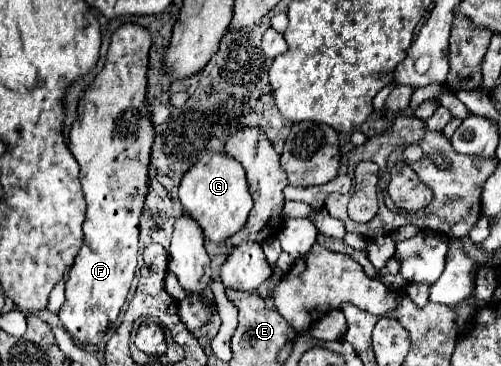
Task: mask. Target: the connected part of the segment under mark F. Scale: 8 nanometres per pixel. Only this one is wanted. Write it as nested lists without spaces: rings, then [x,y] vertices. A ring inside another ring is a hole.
[[[125,23],[111,35],[101,73],[83,91],[77,119],[69,131],[69,149],[81,169],[87,203],[83,245],[65,281],[65,303],[59,309],[63,327],[83,345],[97,345],[119,315],[137,267],[139,219],[147,195],[149,151],[155,131],[145,101],[147,57],[151,35],[137,23]]]

